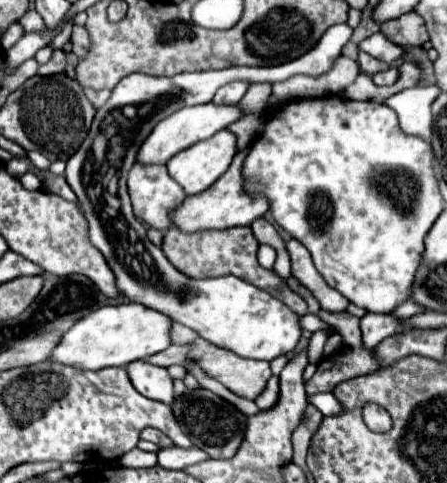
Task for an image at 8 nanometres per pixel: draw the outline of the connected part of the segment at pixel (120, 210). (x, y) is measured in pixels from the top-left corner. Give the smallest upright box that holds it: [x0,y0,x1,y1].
[65,25,353,361]

